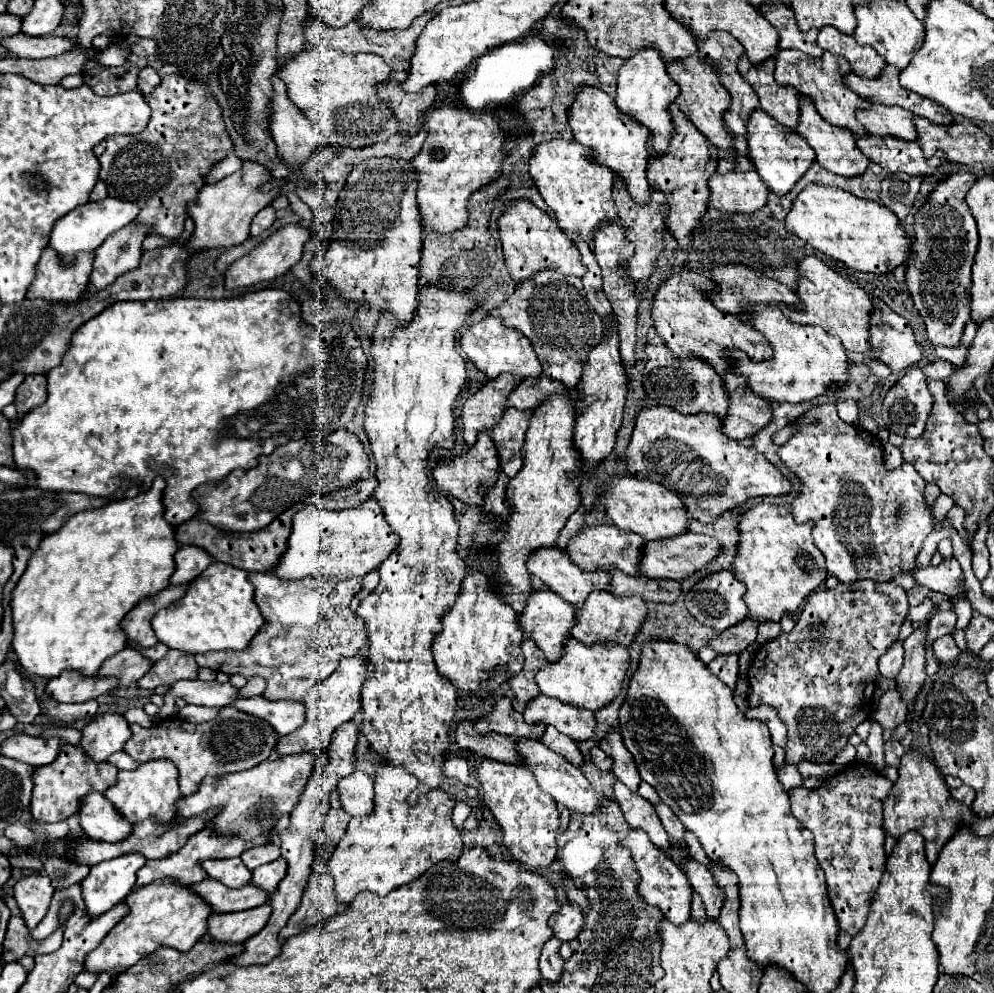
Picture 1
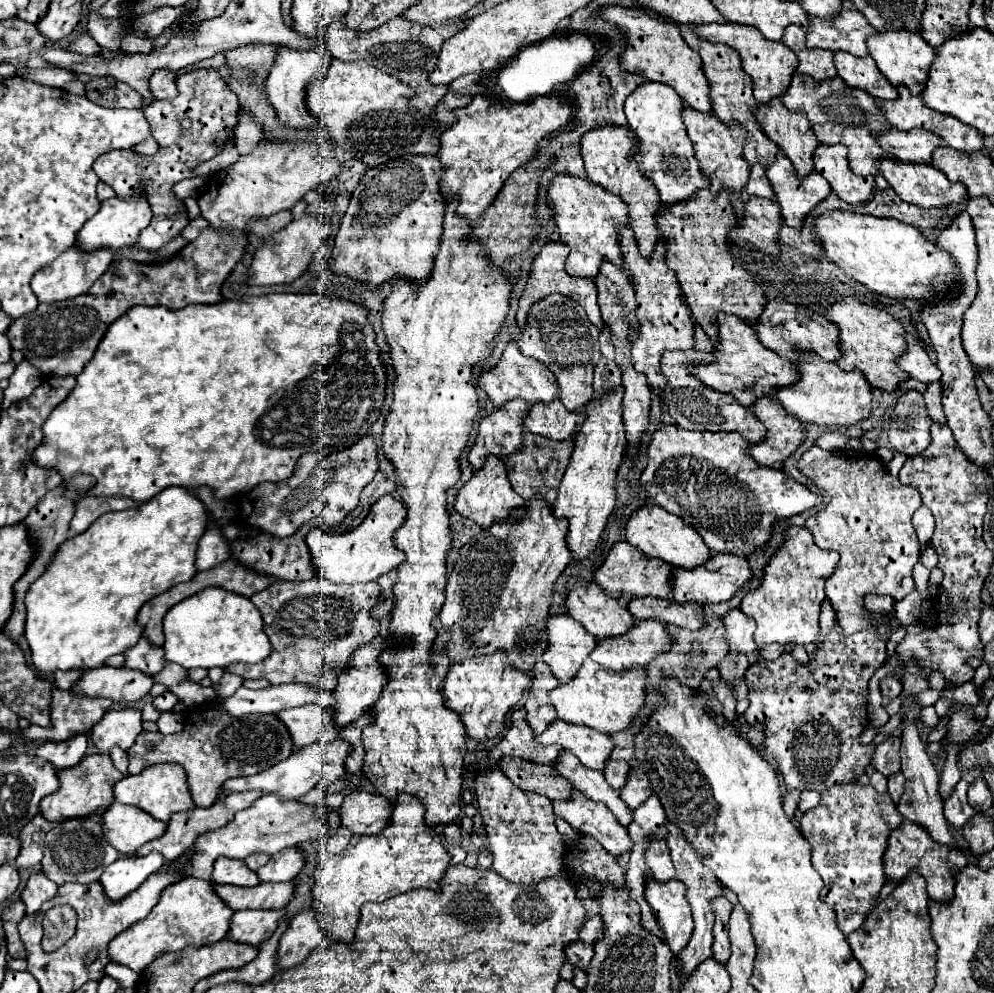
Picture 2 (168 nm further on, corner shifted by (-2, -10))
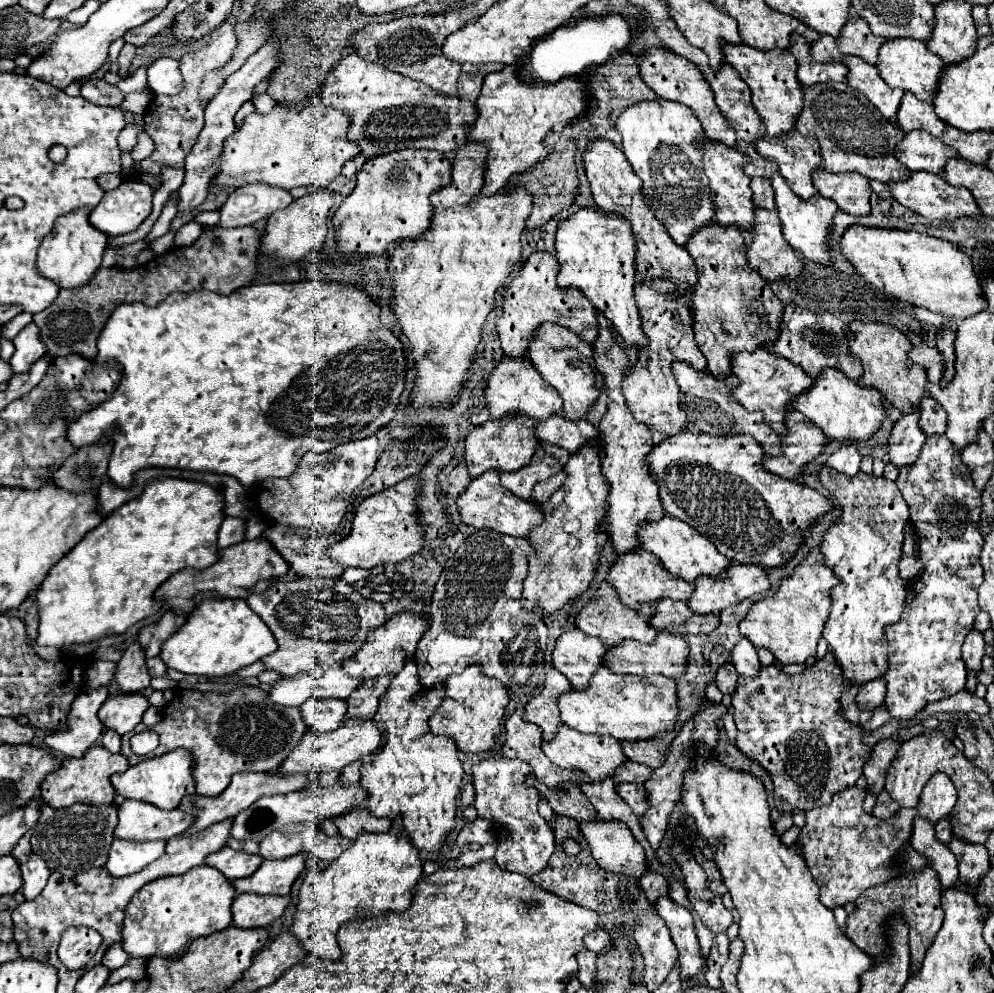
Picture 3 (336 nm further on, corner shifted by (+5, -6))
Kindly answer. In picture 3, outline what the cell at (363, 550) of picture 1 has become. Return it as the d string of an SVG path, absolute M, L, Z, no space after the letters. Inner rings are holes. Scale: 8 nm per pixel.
M406 478L400 484L386 488L378 494L372 494L362 500L362 506L358 506L352 532L328 548L328 558L342 568L366 568L372 570L374 566L384 564L400 564L412 554L416 554L422 548L424 530L418 526L416 520L416 494L420 488L418 478Z

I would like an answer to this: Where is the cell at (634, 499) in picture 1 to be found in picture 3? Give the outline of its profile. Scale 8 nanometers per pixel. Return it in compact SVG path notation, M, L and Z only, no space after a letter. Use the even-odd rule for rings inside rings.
M664 516L656 522L644 522L644 526L638 530L638 540L640 540L642 550L656 554L660 558L660 562L668 568L670 574L684 578L686 582L692 582L700 574L716 576L716 574L720 574L720 570L730 566L730 560L724 558L716 550L716 546L712 546L712 542L708 538L704 538L696 530L692 530L686 522L680 522L678 518L672 518L672 516Z

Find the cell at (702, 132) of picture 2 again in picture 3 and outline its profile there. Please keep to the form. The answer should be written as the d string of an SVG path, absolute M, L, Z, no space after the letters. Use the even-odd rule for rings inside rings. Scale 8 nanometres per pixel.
M704 138L698 144L698 148L702 150L702 168L710 178L711 200L714 202L716 222L728 226L732 224L738 228L750 228L754 222L754 204L752 204L752 190L748 186L750 178L744 174L744 162L748 162L748 156L732 146L708 138Z

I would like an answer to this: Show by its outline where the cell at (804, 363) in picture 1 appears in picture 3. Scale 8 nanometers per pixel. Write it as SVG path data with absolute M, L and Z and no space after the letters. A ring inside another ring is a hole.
M824 368L808 390L804 390L796 398L792 398L790 406L794 410L802 412L828 438L858 442L858 440L870 438L880 428L880 422L884 418L884 406L880 400L882 400L882 396L876 388L858 386L854 380L850 380L840 370Z

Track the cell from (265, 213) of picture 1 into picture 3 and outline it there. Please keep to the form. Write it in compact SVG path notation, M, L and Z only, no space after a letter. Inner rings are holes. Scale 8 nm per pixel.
M242 186L236 194L230 194L220 208L220 226L238 228L252 226L258 220L270 218L276 210L288 208L292 202L290 192L272 190L272 186Z

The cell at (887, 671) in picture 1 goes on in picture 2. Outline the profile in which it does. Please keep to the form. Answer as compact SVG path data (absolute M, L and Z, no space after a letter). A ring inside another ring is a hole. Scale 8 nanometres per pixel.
M885 676L881 682L879 682L879 688L881 688L881 694L883 696L889 696L889 698L897 698L899 694L901 694L901 690L903 690L903 686L901 686L901 682L895 678L895 676Z

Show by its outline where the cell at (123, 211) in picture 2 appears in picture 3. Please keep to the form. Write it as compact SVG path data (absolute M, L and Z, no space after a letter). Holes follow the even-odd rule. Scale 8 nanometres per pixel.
M124 180L118 188L106 192L104 198L100 200L100 204L90 212L90 224L96 230L102 230L104 234L108 234L110 238L134 232L148 218L148 214L152 210L152 194L154 194L154 190L148 188L144 182Z

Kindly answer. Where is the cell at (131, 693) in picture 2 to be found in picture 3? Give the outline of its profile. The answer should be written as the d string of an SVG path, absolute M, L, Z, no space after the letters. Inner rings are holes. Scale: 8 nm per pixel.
M130 644L124 656L116 664L114 682L120 694L134 694L142 692L150 686L150 676L146 670L146 658L138 644Z

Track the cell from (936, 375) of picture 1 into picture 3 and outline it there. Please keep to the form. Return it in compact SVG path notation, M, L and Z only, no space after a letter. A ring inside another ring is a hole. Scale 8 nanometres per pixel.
M924 396L920 400L920 408L922 408L922 416L920 416L920 426L924 430L924 434L944 434L946 430L946 412L942 410L942 406L932 398L932 396Z

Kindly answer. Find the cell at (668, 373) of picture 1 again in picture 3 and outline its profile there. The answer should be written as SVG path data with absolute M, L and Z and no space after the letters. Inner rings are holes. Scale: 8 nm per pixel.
M672 362L672 374L680 386L680 410L686 414L688 432L706 432L712 436L732 436L732 434L750 434L758 440L758 444L766 450L768 456L780 454L780 436L764 424L762 414L744 410L730 394L730 388L736 382L734 374L728 374L726 378L714 376L710 370L698 372L692 370L686 362Z

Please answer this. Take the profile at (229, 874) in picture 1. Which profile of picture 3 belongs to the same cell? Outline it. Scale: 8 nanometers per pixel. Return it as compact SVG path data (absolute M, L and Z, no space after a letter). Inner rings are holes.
M224 846L218 852L210 854L206 858L206 864L220 870L228 880L236 880L236 878L248 878L254 870L258 870L258 866L262 864L262 858L258 854L252 856Z

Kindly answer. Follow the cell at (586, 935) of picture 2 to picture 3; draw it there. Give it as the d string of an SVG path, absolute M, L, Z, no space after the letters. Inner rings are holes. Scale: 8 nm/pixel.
M596 928L584 938L584 944L586 948L596 948L596 952L606 950L606 946L610 944L610 932L606 928Z

